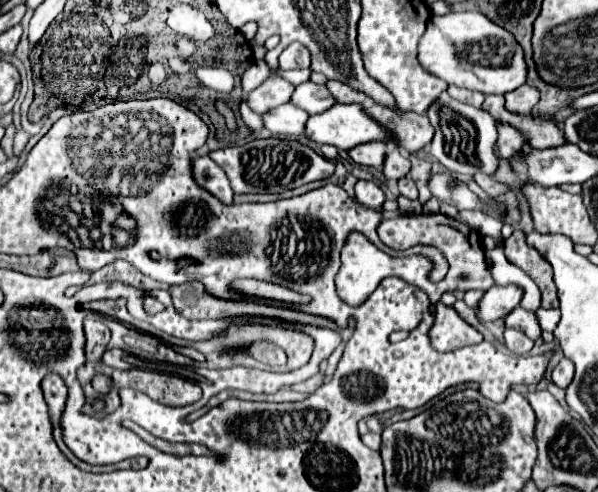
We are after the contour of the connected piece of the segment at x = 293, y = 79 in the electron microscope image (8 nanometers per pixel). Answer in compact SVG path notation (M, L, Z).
M278 69L278 73L280 73L280 77L284 77L290 83L304 83L310 77L310 69L302 69L302 71L284 71L284 69Z

